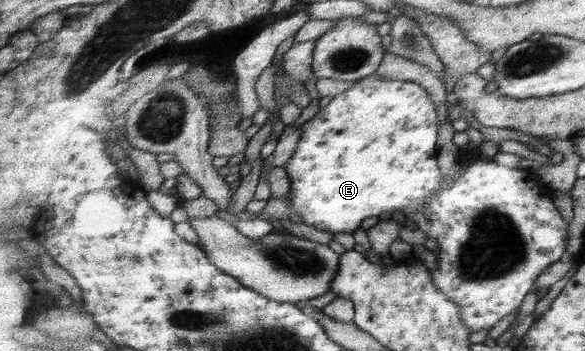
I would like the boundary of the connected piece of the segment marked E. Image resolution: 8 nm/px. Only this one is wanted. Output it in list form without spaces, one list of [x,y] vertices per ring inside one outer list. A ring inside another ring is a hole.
[[[372,73],[346,93],[332,98],[308,121],[299,126],[300,139],[292,157],[282,168],[290,179],[287,199],[305,225],[330,234],[354,233],[368,217],[401,210],[429,239],[439,244],[438,270],[433,277],[438,288],[461,307],[470,333],[491,329],[524,303],[538,277],[550,265],[568,257],[568,224],[554,205],[552,191],[538,181],[535,173],[498,166],[474,150],[459,153],[461,175],[452,185],[441,187],[438,165],[438,113],[430,93],[418,83],[384,79]]]

